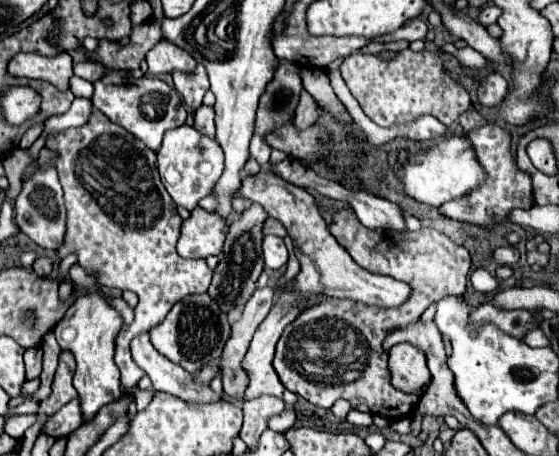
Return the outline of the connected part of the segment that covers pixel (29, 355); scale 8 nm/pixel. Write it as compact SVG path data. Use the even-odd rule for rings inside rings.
M26 349L24 353L26 363L26 379L36 379L42 371L42 349Z

